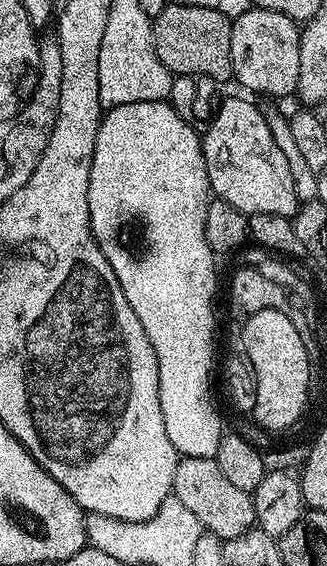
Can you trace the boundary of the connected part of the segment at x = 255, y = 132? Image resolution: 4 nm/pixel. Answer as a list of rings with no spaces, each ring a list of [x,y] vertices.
[[[227,99],[215,111],[215,120],[212,118],[207,124],[206,131],[202,132],[201,142],[203,144],[203,156],[205,157],[205,169],[207,176],[211,182],[211,190],[216,196],[225,201],[229,201],[229,205],[233,205],[233,209],[243,212],[244,215],[250,217],[257,213],[277,213],[281,217],[291,219],[295,212],[301,206],[301,200],[297,197],[297,193],[293,189],[293,176],[289,174],[289,161],[285,161],[285,153],[281,153],[281,149],[277,149],[277,141],[273,141],[273,133],[267,124],[267,115],[259,112],[253,104],[247,99]]]

